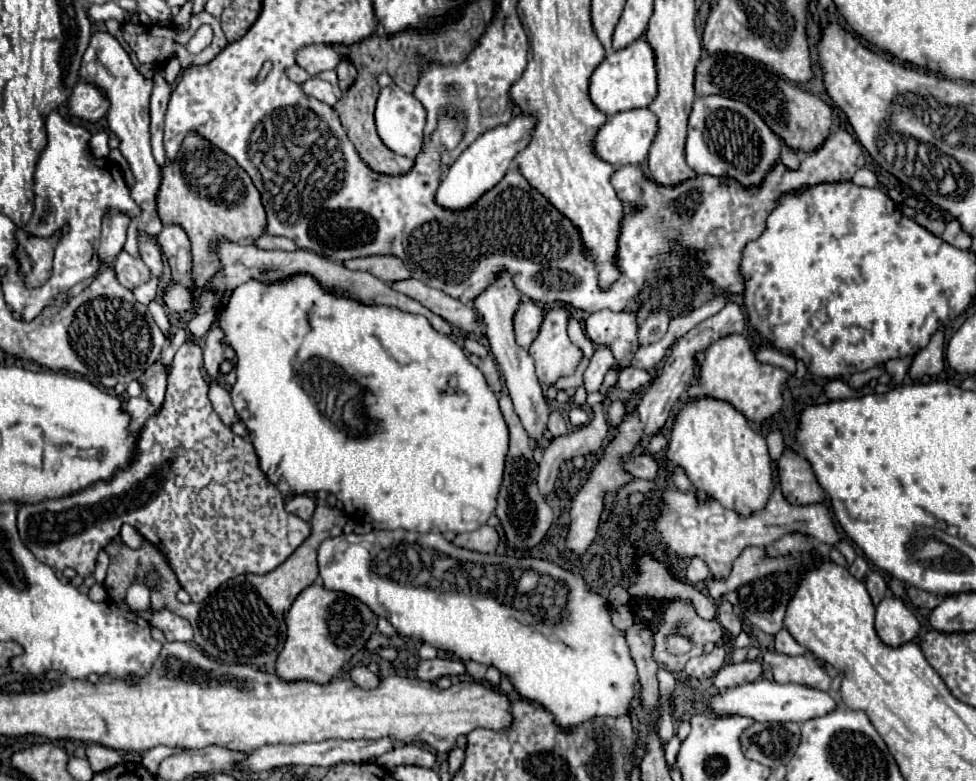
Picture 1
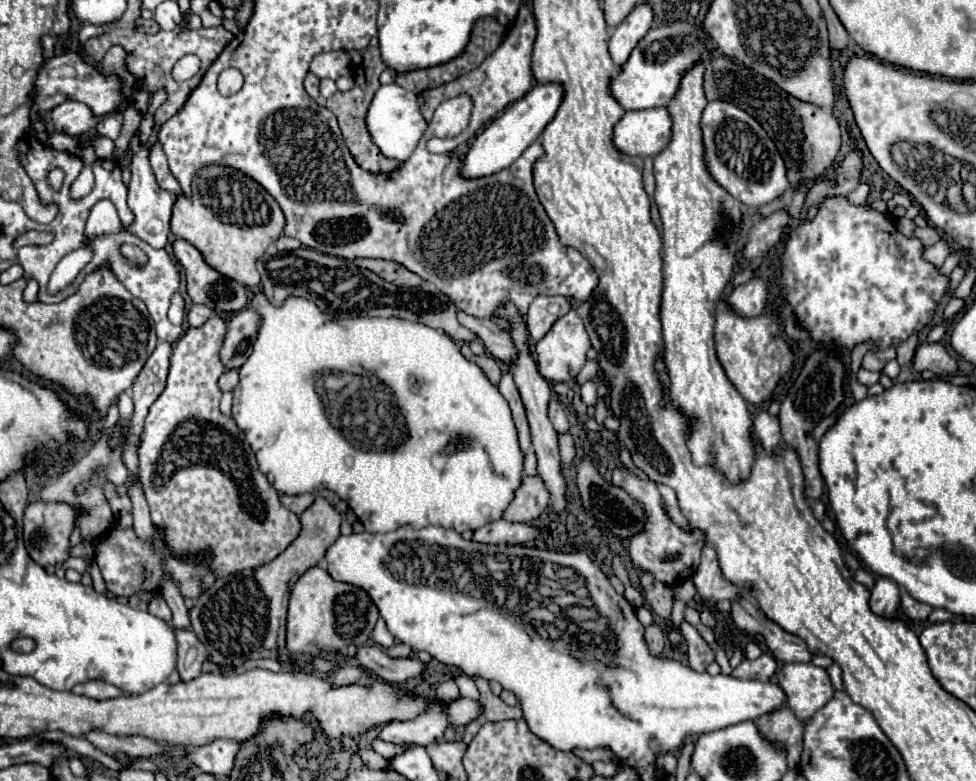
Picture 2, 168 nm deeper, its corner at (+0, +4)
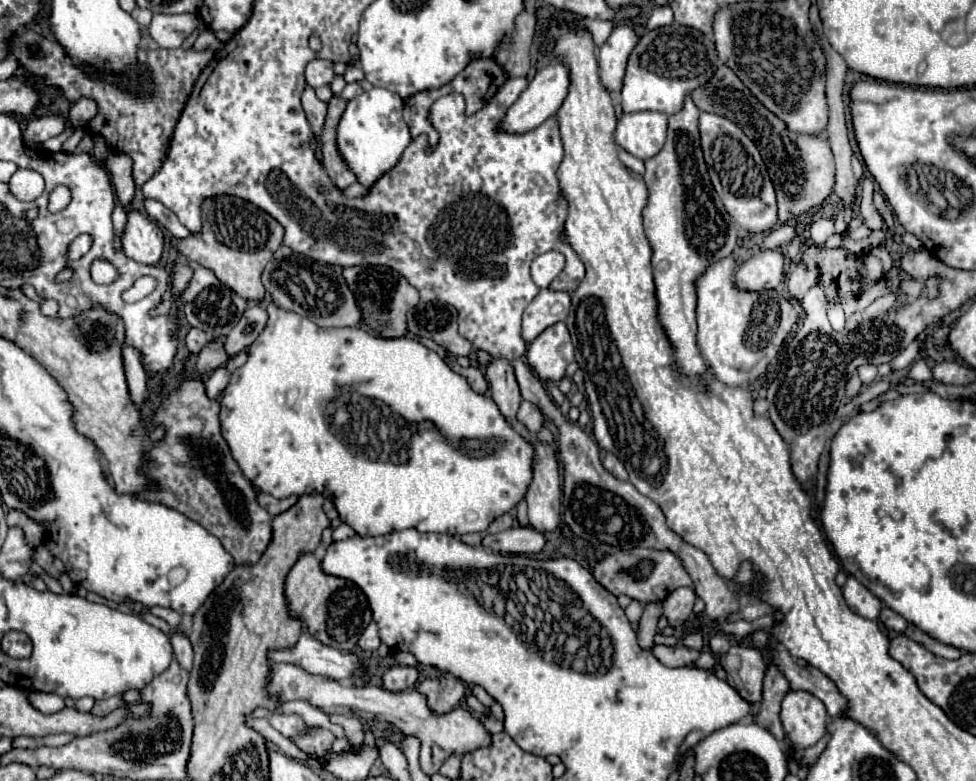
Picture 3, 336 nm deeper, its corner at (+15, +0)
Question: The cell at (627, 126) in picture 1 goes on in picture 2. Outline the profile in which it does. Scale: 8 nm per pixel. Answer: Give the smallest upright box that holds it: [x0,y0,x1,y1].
[612,107,670,157]

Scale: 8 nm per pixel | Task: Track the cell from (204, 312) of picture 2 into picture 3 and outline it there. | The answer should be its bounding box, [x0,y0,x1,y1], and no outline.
[185,329,209,353]

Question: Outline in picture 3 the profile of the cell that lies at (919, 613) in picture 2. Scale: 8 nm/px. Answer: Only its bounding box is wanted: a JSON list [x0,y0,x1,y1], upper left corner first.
[879,607,907,633]

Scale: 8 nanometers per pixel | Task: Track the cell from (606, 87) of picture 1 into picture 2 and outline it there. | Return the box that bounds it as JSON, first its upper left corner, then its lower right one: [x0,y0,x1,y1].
[608,21,716,111]

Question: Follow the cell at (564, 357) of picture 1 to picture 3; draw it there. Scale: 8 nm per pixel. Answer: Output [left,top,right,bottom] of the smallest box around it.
[527,323,575,381]

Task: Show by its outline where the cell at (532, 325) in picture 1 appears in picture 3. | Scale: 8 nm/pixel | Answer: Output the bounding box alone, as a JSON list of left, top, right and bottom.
[523,289,571,343]

